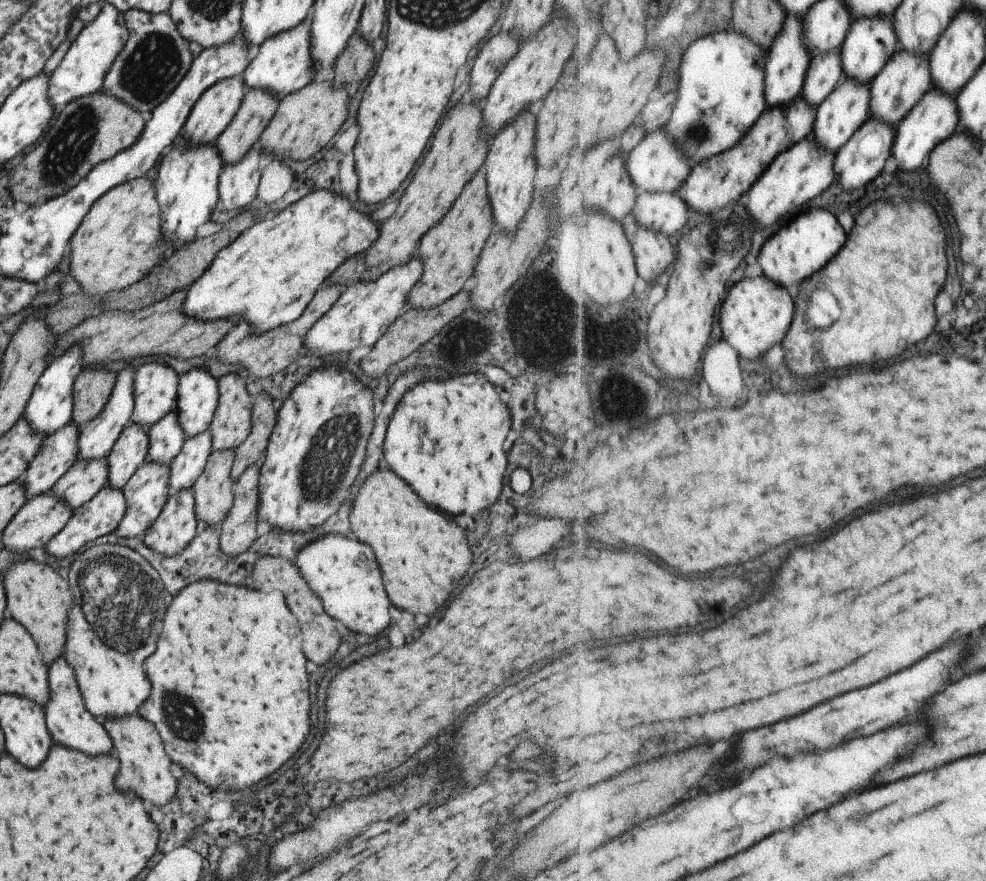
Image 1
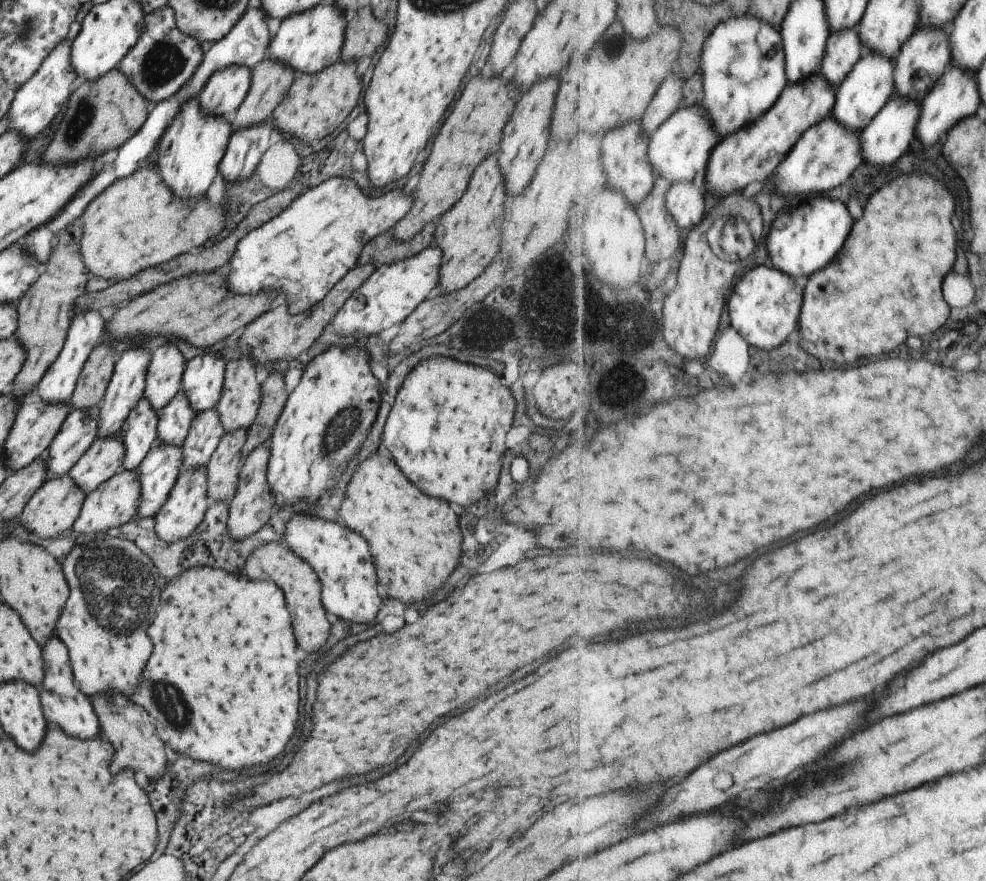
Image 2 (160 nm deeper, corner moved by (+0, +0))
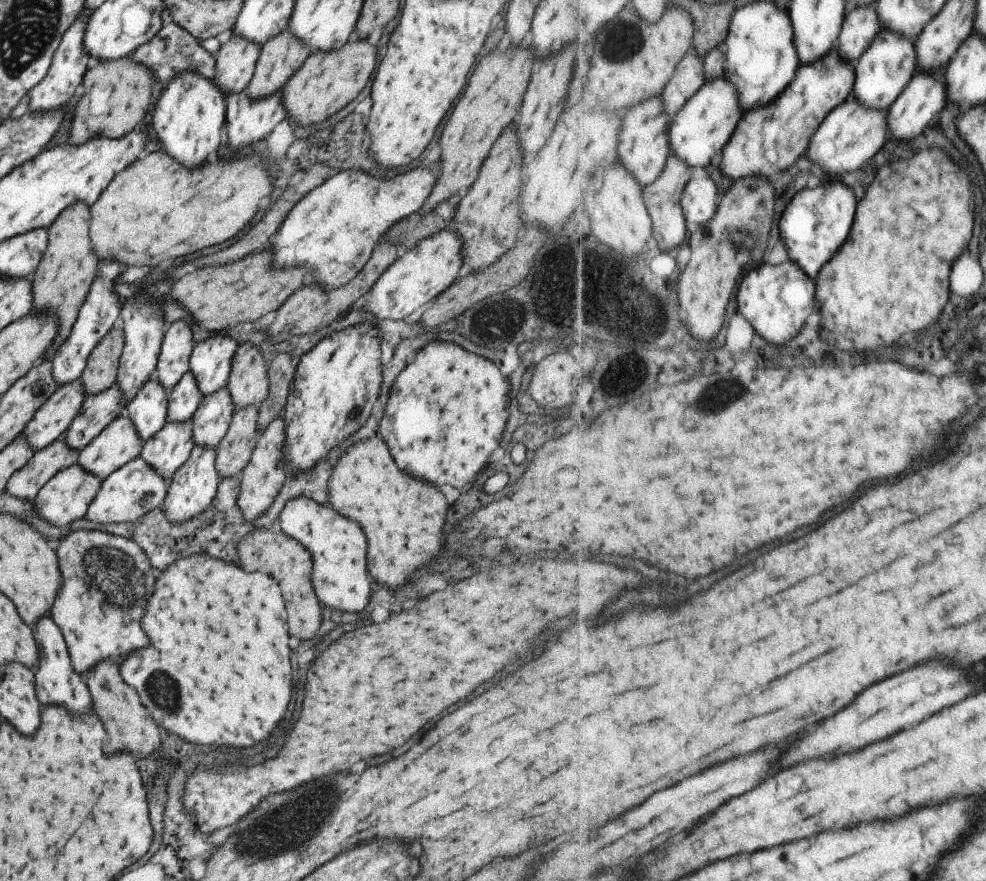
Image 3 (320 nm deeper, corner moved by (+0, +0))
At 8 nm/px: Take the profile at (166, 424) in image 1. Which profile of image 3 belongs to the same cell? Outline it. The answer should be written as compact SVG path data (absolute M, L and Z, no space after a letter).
M189 370L183 373L177 384L167 391L166 422L178 423L191 419L201 397L193 373Z

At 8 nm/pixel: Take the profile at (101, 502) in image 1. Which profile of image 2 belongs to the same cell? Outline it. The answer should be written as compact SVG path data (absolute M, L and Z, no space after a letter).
M120 468L113 476L97 486L95 490L86 494L70 531L77 534L81 532L81 534L101 536L109 528L121 526L121 524L127 523L137 516L139 503L140 484L135 471Z

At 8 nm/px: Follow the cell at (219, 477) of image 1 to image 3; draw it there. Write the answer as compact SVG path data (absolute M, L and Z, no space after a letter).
M253 405L234 410L225 436L214 448L214 467L221 479L238 476L249 462L259 435L256 427L257 415L257 406Z

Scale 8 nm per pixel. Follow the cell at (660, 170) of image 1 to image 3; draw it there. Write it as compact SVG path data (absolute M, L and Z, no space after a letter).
M727 77L706 82L672 120L670 141L673 154L681 157L691 167L709 166L713 156L719 150L723 151L734 136L744 114L737 87Z

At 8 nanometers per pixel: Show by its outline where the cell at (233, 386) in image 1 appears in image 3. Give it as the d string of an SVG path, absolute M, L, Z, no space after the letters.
M245 341L236 346L226 382L235 409L258 406L268 391L266 363L257 347Z

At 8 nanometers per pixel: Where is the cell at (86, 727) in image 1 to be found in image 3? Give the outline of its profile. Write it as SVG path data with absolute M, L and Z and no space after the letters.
M49 614L38 618L32 626L34 641L38 647L38 664L35 666L35 694L41 706L61 704L67 712L87 712L92 706L84 675L76 673L72 667L68 650L59 627Z

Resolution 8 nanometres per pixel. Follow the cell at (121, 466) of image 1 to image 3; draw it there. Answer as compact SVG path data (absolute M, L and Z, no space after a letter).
M156 377L147 379L135 396L127 402L123 412L135 425L138 437L145 442L166 422L167 390Z

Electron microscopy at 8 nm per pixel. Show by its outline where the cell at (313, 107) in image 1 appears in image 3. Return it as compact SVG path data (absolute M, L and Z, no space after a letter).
M353 36L338 49L329 49L326 51L317 51L308 55L303 64L285 81L280 92L282 103L287 116L291 116L296 124L311 124L321 122L337 110L343 108L353 98L356 98L358 92L365 88L365 84L371 78L371 72L375 68L375 45L367 43L366 39L360 39L359 36Z

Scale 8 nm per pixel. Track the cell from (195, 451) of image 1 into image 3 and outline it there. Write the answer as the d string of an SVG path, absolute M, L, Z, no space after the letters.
M226 385L203 395L192 414L192 439L195 445L215 446L225 436L234 406Z

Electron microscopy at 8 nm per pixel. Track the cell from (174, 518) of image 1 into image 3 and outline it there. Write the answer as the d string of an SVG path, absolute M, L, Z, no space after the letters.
M194 445L187 460L171 475L160 506L171 524L182 524L183 521L198 516L210 505L221 479L214 467L216 457L214 448L215 446Z

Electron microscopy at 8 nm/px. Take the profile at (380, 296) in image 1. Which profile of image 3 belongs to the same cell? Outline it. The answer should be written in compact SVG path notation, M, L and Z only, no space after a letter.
M451 227L441 229L430 237L422 238L415 246L407 248L379 275L379 278L370 288L371 294L363 307L379 320L404 319L413 310L435 298L441 291L444 291L455 280L457 272L462 265L462 242L459 235Z

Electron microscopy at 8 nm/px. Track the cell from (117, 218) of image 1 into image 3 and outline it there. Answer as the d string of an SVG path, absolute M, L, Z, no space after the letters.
M165 151L149 152L115 174L88 208L88 233L92 253L101 260L115 259L126 268L143 265L158 268L205 246L225 242L239 234L259 207L265 206L266 199L273 192L271 182L280 172L281 170L273 171L263 160L263 154L256 152L241 158L231 157L229 160L217 158L194 167L181 166L177 161L171 162L171 157Z

